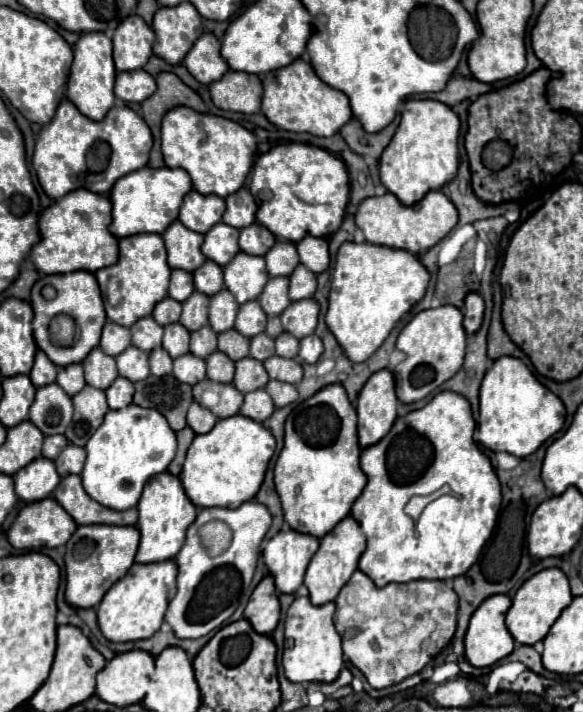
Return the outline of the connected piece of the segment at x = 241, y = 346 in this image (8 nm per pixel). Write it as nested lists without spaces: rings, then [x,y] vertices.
[[[235,329],[223,331],[219,333],[219,351],[227,353],[233,361],[239,361],[249,355],[249,339]]]

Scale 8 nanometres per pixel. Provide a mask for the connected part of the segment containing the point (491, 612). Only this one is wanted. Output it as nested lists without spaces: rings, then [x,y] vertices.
[[[495,595],[473,613],[465,635],[465,655],[473,667],[489,667],[513,651],[515,639],[505,627],[509,607],[507,595]]]

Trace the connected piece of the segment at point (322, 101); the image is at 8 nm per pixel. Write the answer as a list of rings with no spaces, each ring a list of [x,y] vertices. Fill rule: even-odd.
[[[301,57],[283,69],[265,73],[263,87],[265,87],[265,93],[263,93],[261,111],[273,125],[281,129],[311,133],[319,137],[331,137],[353,117],[349,97],[343,91],[331,89],[327,83],[323,83],[313,71],[313,67]]]

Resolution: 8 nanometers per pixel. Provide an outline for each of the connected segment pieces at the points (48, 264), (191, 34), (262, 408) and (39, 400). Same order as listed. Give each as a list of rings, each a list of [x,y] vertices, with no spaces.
[[[75,189],[67,193],[65,197],[57,199],[51,203],[39,217],[39,231],[41,231],[41,241],[31,249],[31,261],[37,267],[37,271],[45,275],[55,275],[55,273],[71,273],[71,271],[89,271],[95,273],[107,265],[113,265],[119,257],[119,247],[117,247],[117,237],[109,233],[111,225],[111,201],[107,195],[101,193],[91,193],[89,189]]]
[[[185,1],[175,7],[159,7],[153,17],[153,29],[157,35],[153,53],[177,65],[203,33],[203,19],[197,9]]]
[[[255,389],[255,393],[245,393],[241,415],[263,423],[267,417],[271,417],[273,411],[275,411],[275,405],[265,389]]]
[[[57,383],[37,389],[29,421],[35,421],[43,435],[65,433],[67,425],[71,423],[71,417],[73,417],[71,397]]]

